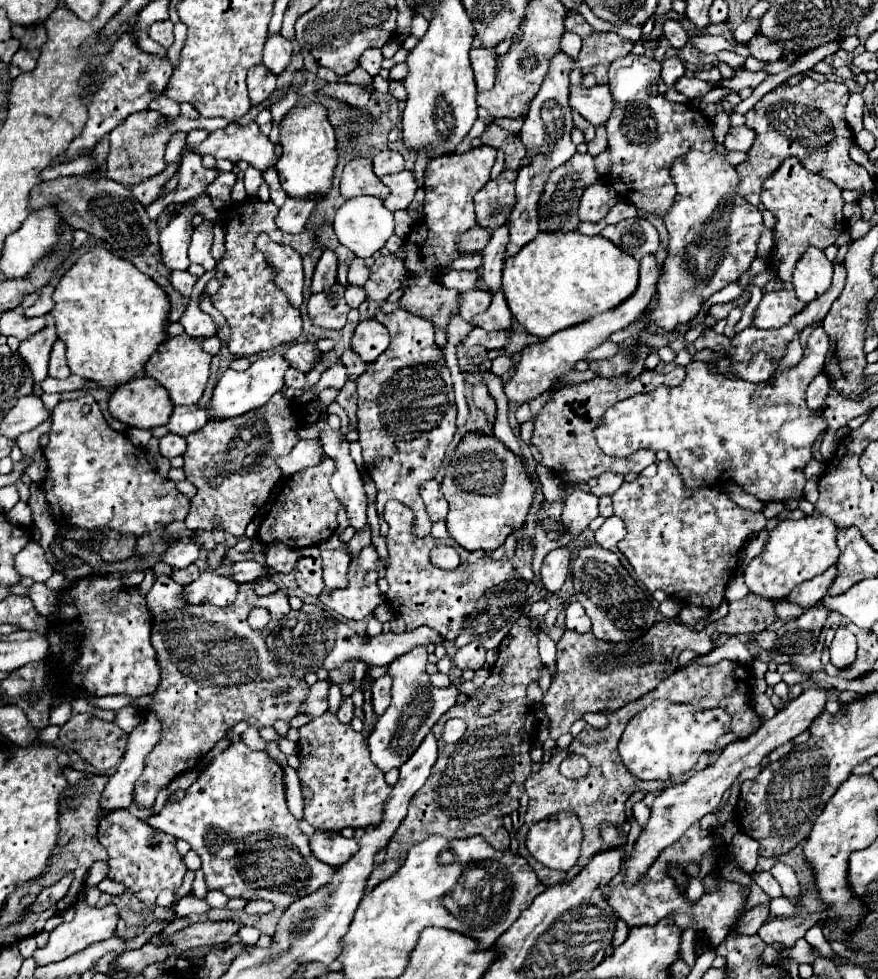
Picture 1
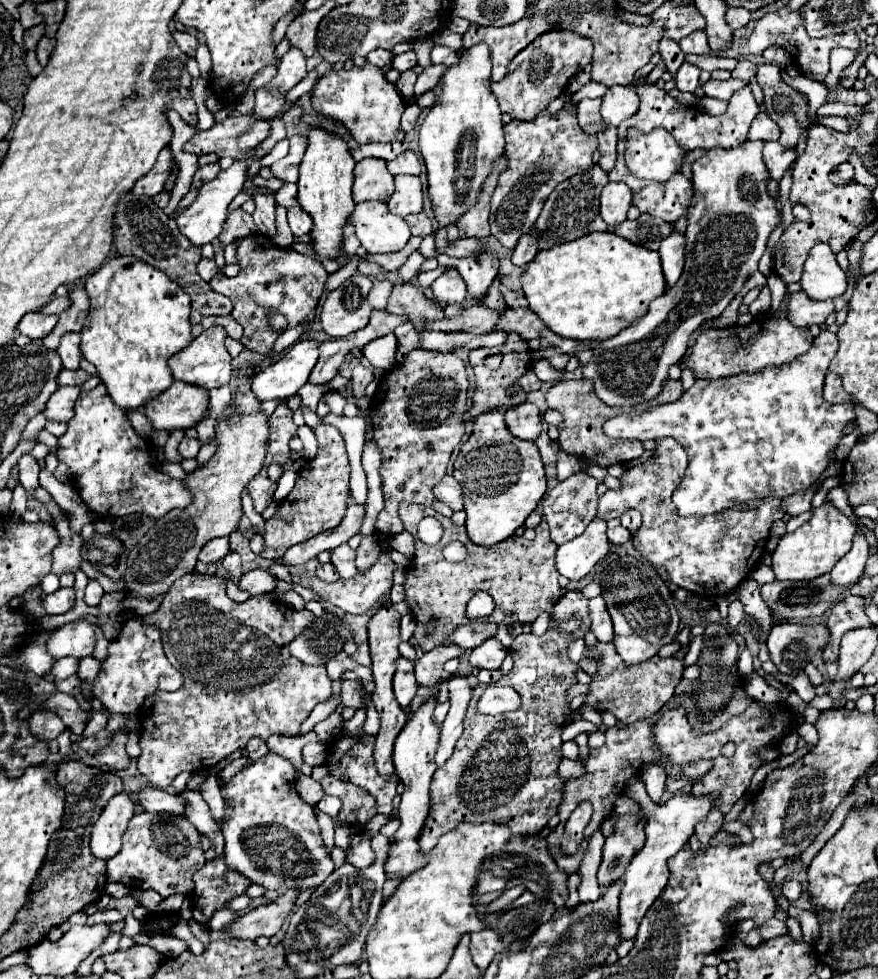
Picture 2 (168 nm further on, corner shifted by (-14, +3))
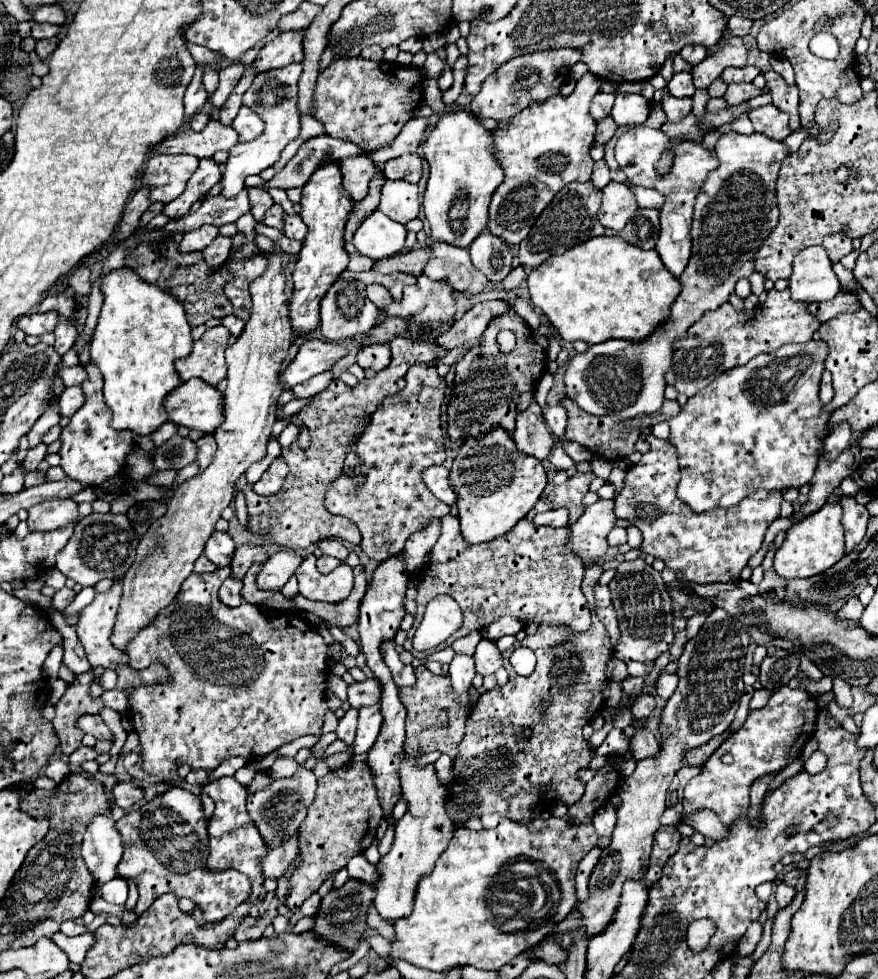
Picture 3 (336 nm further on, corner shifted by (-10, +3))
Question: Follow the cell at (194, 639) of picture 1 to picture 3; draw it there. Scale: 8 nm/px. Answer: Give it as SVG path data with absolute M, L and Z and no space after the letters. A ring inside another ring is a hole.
M222 567L222 569L216 569L214 573L202 573L202 575L190 575L178 597L174 599L174 603L170 603L166 609L162 609L162 613L156 617L156 621L152 625L148 625L146 629L142 629L134 641L130 641L128 649L126 649L126 655L130 657L130 667L134 671L140 671L140 669L146 669L150 667L154 661L160 661L164 663L164 667L168 669L170 673L170 683L166 685L160 685L160 683L152 683L152 685L136 685L130 693L128 693L128 699L130 699L130 721L134 723L134 729L136 733L140 735L140 747L142 747L142 769L150 775L150 777L158 777L158 781L168 781L176 775L176 769L178 765L186 763L190 765L192 769L216 769L222 761L230 759L230 757L244 757L246 761L252 761L252 757L264 757L272 751L276 751L280 745L284 743L290 743L298 737L304 737L304 735L322 735L322 725L324 725L324 715L328 711L328 705L326 705L326 699L324 699L324 691L326 691L326 679L328 679L328 671L330 671L330 665L328 665L328 645L324 643L324 639L318 635L318 631L314 627L308 627L306 621L302 621L296 613L278 613L278 617L270 615L270 613L260 613L256 605L250 605L250 603L242 603L238 609L226 609L226 605L222 605L218 601L218 589L220 585L224 583L224 579L230 575L230 569L228 567Z

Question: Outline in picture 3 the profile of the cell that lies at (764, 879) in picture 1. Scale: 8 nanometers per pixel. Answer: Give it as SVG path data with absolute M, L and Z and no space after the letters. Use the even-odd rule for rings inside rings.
M780 883L780 885L776 887L776 901L778 901L780 909L784 909L784 907L794 899L794 895L796 895L796 889L794 889L794 887L788 887L788 885Z

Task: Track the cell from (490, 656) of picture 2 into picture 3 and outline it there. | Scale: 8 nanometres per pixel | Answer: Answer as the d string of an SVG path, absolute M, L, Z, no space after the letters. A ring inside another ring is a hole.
M482 639L476 647L476 653L474 653L474 659L476 659L476 671L480 675L490 675L490 673L496 673L500 667L502 667L502 657L500 657L500 651L496 647L494 641L490 639Z

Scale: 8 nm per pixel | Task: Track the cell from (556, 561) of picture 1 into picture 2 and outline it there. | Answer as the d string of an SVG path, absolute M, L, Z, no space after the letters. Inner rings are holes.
M594 519L580 537L560 545L556 551L556 569L570 581L586 577L592 567L602 561L610 551L606 537L606 523Z

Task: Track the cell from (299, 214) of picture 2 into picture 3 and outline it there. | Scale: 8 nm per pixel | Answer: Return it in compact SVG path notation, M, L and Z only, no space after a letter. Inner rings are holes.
M288 215L284 219L284 235L288 239L296 239L296 241L302 241L306 237L306 225L300 219L300 215Z

